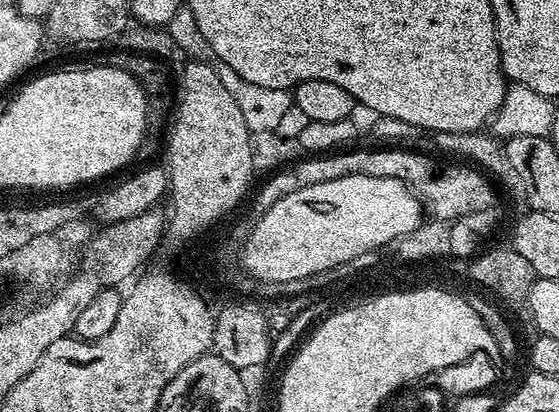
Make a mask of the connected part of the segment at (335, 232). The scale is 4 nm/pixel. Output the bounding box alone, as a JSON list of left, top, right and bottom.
[242,172,422,283]

